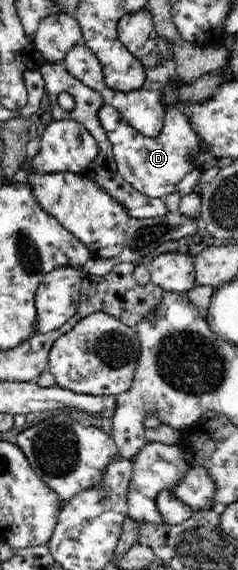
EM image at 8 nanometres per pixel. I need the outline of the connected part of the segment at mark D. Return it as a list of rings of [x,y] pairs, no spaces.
[[[168,82],[164,88],[165,115],[162,132],[157,137],[140,136],[139,132],[123,118],[113,106],[104,104],[99,109],[98,117],[105,129],[107,138],[112,144],[112,154],[118,173],[135,190],[150,195],[151,198],[162,198],[176,191],[177,183],[196,169],[194,160],[200,153],[199,137],[195,134],[193,123],[177,107],[180,84]]]

